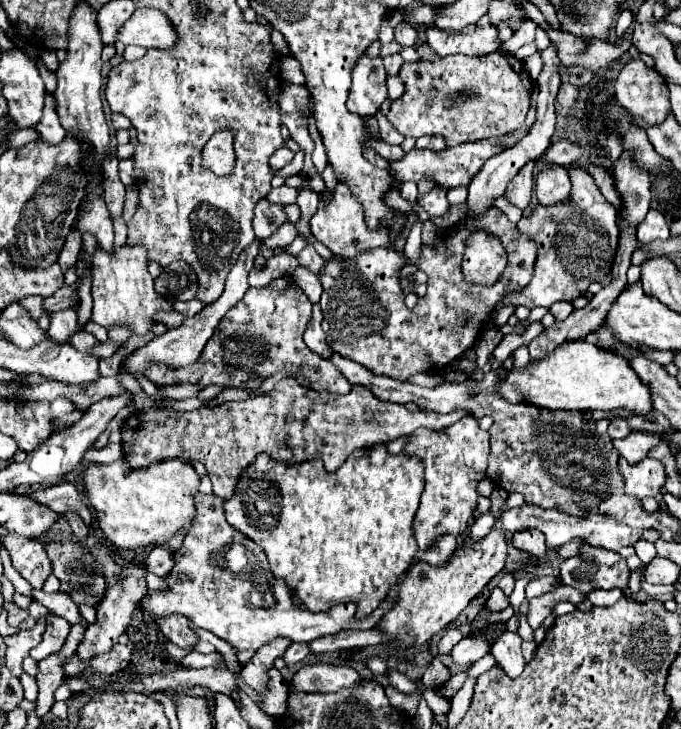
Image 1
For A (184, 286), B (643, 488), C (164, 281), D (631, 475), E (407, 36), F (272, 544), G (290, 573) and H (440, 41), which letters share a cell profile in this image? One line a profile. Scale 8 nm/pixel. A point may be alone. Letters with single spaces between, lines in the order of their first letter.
A C
B D
E
F G
H

